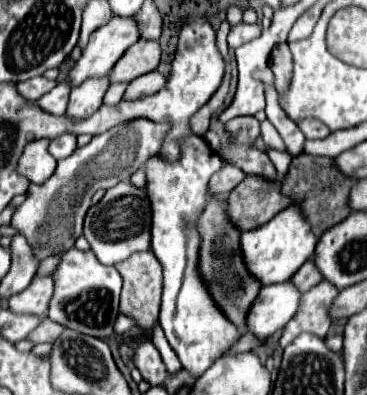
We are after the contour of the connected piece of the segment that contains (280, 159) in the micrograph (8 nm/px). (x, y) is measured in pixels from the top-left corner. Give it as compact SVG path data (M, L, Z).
M268 150L267 154L270 160L274 162L278 176L284 176L288 172L288 168L290 168L290 162L292 162L292 158L289 158L289 153L277 150Z

